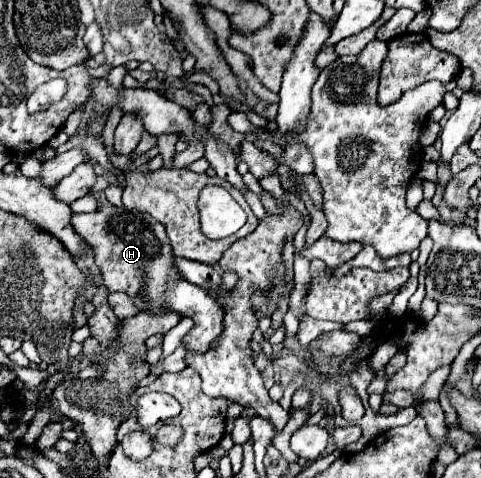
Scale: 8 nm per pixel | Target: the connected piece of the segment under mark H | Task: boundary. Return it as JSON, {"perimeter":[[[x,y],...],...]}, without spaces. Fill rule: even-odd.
{"perimeter":[[[107,204],[91,214],[71,214],[75,232],[93,246],[95,262],[109,290],[127,292],[141,310],[167,308],[163,290],[167,280],[181,278],[173,268],[173,252],[165,228],[145,212],[129,212],[123,206]]]}

